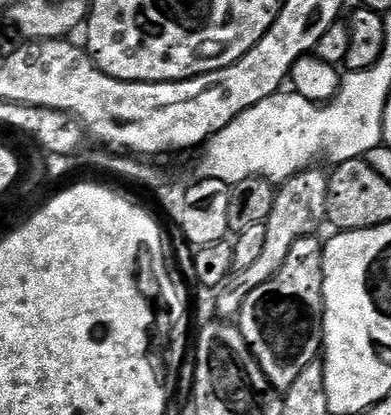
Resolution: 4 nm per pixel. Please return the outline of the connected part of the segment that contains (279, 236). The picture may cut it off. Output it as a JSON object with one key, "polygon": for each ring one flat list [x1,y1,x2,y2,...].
{"polygon":[[309,169,298,172,284,183,279,184,274,201,274,209,270,209,270,217,264,224,266,229,266,245,262,245,262,254,251,263,248,269,236,271,223,287,215,292,216,311,220,317,239,316,242,305,258,285,270,281,282,264,286,261,290,249,299,239,307,239,313,234,315,227,325,226,327,217,327,174]]}

